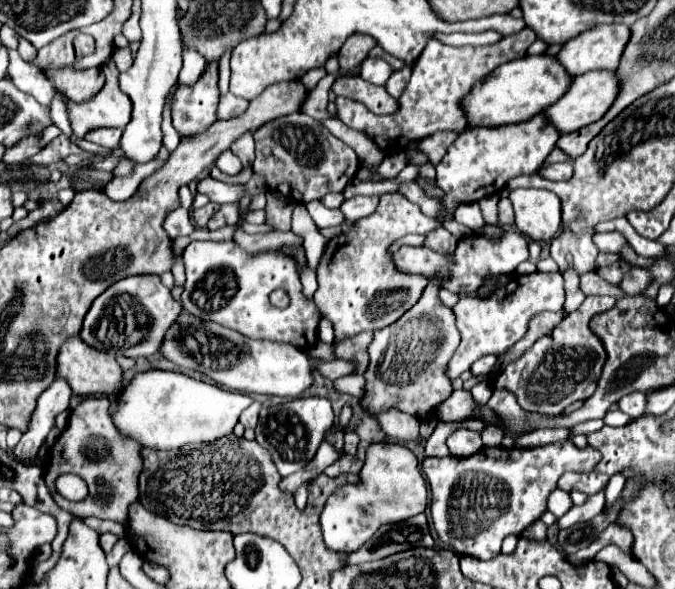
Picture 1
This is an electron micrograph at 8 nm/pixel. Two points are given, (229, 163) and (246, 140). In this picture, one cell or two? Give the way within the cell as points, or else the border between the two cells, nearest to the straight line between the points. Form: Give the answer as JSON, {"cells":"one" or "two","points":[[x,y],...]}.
{"cells":"two","points":[[230,150],[234,155],[236,155],[236,157],[238,157],[243,167]]}

